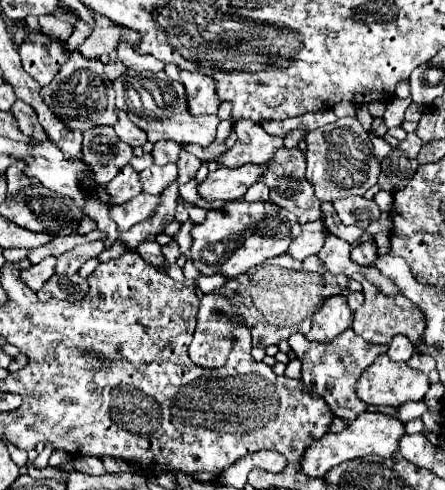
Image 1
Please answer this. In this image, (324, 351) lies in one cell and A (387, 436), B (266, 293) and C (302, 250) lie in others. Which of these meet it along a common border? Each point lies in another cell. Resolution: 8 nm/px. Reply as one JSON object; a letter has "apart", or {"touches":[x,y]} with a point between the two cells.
{"A":{"touches":[358,415]},"B":{"touches":[297,332]},"C":"apart"}

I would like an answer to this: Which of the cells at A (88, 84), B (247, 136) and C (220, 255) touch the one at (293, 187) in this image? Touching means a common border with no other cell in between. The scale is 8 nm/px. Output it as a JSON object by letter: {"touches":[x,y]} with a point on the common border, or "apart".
{"A":"apart","B":{"touches":[274,154]},"C":{"touches":[295,216]}}

